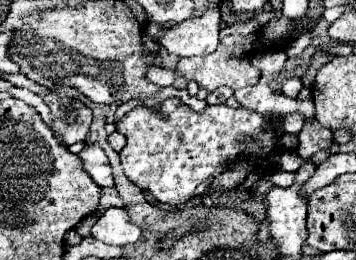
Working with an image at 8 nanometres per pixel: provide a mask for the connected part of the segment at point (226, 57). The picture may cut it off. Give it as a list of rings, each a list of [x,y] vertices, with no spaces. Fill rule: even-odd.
[[[231,34],[231,36],[223,36],[221,38],[221,44],[219,48],[209,54],[209,56],[199,56],[199,58],[181,58],[179,64],[177,64],[177,72],[181,76],[185,76],[187,80],[197,80],[201,88],[207,88],[209,92],[213,92],[215,88],[219,86],[229,86],[233,90],[237,88],[243,88],[243,86],[255,86],[261,78],[261,72],[257,68],[251,66],[249,58],[247,56],[241,56],[241,58],[235,58],[233,56],[233,50],[243,44],[247,36],[237,36],[237,34]]]

